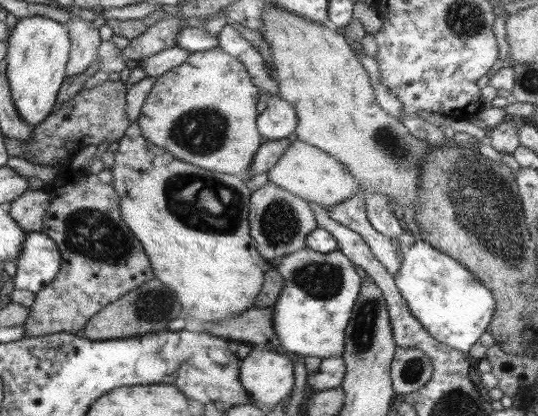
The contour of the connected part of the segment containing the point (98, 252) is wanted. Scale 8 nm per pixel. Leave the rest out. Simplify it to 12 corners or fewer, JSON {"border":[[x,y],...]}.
{"border":[[61,170],[41,233],[60,267],[23,337],[75,334],[153,278],[112,185]]}

